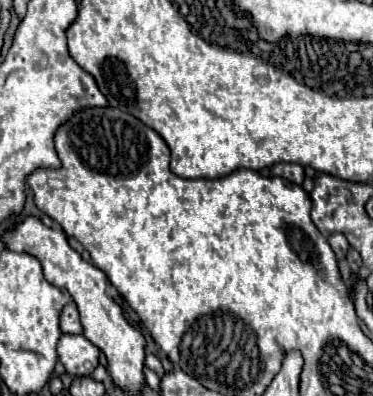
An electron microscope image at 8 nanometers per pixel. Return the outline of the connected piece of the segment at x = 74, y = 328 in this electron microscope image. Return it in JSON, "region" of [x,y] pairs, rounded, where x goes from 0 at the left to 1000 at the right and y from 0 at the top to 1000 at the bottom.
{"region":[[[182,765],[166,780],[166,795],[161,795],[161,836],[166,841],[188,841],[188,846],[225,841],[220,816],[214,816],[214,801],[209,801],[209,780],[204,780],[198,765]]]}

